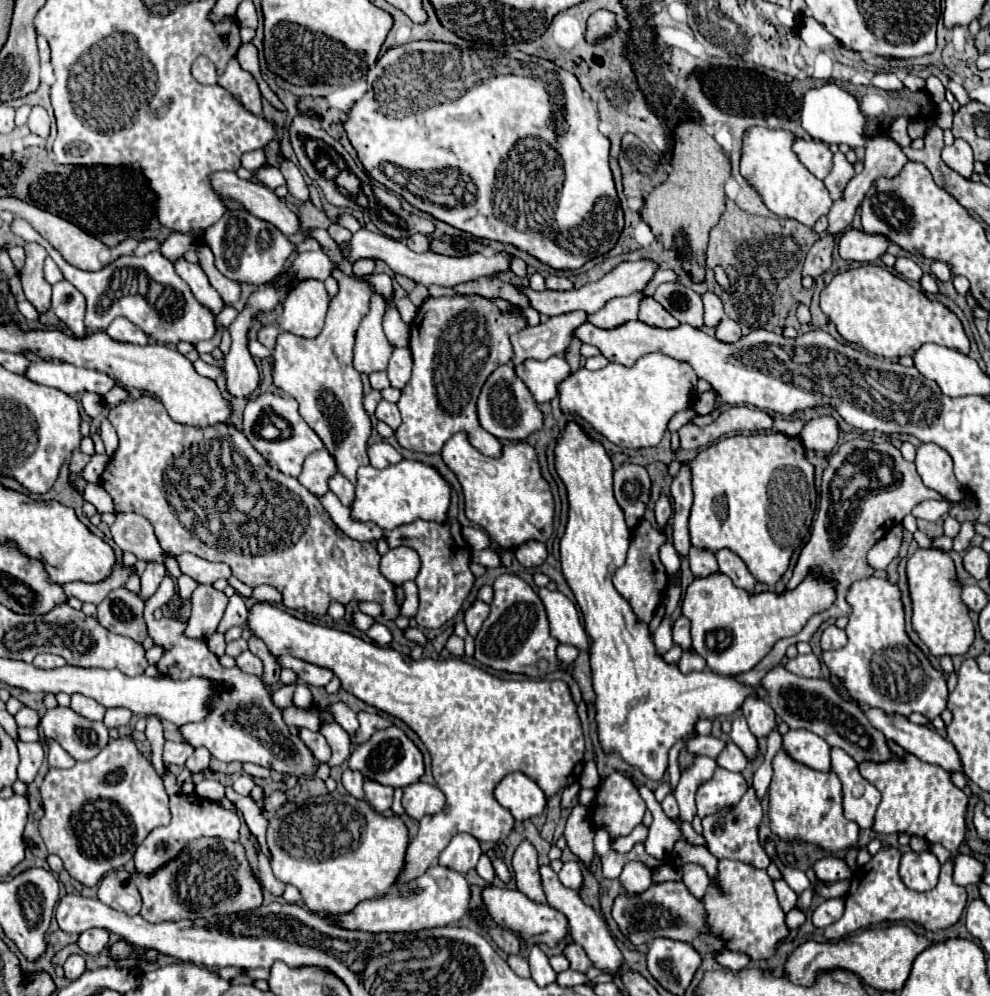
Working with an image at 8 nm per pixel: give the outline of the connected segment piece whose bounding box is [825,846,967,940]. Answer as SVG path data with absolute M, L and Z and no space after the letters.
M883 846L873 858L869 864L861 866L855 870L853 878L851 878L851 886L849 886L849 892L845 896L845 912L843 916L829 924L825 928L825 938L827 940L839 940L859 928L867 928L871 924L879 924L879 922L897 922L897 920L911 920L919 926L923 926L925 930L943 930L943 928L949 928L953 926L965 904L967 904L967 890L953 884L951 880L951 874L953 874L953 858L949 862L945 862L941 866L941 876L939 876L939 882L933 890L929 892L915 892L915 890L909 890L901 878L899 878L899 858L901 858L901 852L893 846Z

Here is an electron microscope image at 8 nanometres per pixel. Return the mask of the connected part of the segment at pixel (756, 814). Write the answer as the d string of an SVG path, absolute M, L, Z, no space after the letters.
M749 788L745 796L737 802L737 806L721 808L715 814L709 814L701 820L703 824L703 838L707 844L707 850L715 858L727 858L727 860L739 860L753 868L767 868L769 858L759 842L759 824L761 824L761 804L755 798L755 790Z

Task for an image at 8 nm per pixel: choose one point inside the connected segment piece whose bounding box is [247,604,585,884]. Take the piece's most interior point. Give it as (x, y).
(477, 728)

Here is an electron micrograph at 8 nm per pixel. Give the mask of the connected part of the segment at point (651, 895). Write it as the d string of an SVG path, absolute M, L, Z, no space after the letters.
M663 882L653 884L645 892L629 894L621 892L613 900L611 916L619 926L619 932L633 944L643 946L653 942L655 938L673 938L681 942L689 942L699 954L713 956L723 948L723 942L715 938L709 930L709 924L705 920L705 908L703 900L697 900L689 894L683 882Z

